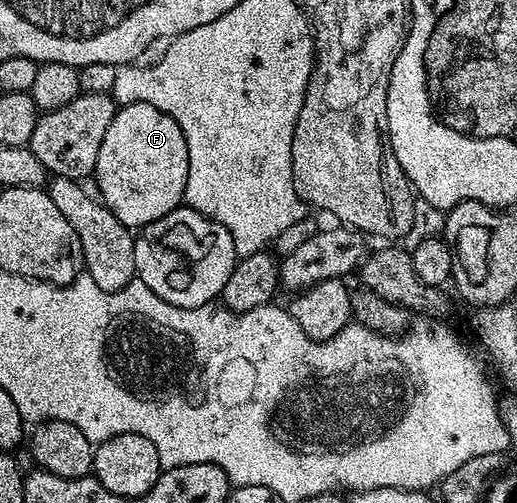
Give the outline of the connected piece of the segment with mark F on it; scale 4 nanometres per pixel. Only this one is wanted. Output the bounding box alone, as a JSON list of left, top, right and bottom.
[92,102,188,228]

